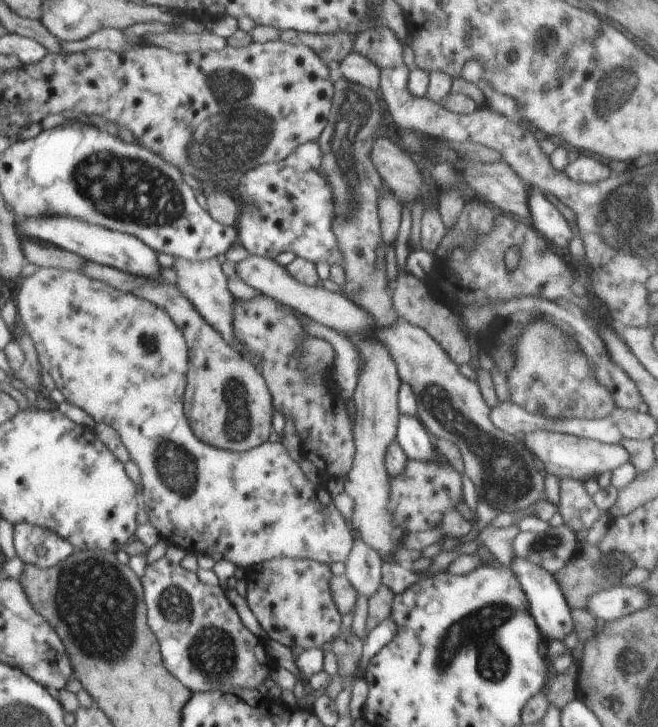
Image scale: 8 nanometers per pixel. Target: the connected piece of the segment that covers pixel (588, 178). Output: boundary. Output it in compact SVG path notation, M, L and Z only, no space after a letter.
M579 154L576 160L567 164L563 174L572 182L595 185L606 182L612 173L597 158Z

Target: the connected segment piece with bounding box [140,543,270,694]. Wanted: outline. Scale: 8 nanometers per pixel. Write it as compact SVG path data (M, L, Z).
M168 543L165 555L149 564L143 579L140 578L145 587L145 600L149 608L149 626L153 628L153 632L157 632L157 638L161 640L169 672L194 694L208 691L233 693L239 686L245 689L247 686L249 689L259 686L269 674L267 660L270 657L263 647L257 648L259 639L241 624L233 606L227 602L221 586L208 586L197 578L195 572L189 572L181 566L181 560L187 553L184 549Z

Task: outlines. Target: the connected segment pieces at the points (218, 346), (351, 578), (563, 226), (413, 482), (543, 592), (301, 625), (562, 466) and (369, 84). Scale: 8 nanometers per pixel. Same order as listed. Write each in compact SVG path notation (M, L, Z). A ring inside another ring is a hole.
M89 261L83 268L83 272L93 279L104 281L106 284L120 289L122 292L135 293L137 297L153 302L158 308L165 310L184 333L192 357L189 368L189 388L186 389L185 394L185 413L188 420L193 422L193 433L201 441L230 452L246 452L267 442L271 433L271 412L273 412L267 382L257 366L225 342L221 334L195 309L188 297L180 292L176 284L169 284L165 280L157 281L148 277L139 277L92 261Z
M357 538L348 559L343 563L343 575L357 595L371 597L379 589L382 561L373 548Z
M533 192L529 200L530 216L528 223L534 230L557 246L567 247L572 233L567 221L557 210L546 200L543 192Z
M441 457L437 463L408 460L404 472L393 477L392 501L396 504L397 525L400 525L405 533L432 531L445 510L451 510L455 504L463 501L461 476Z
M513 556L511 565L509 566L510 572L516 577L520 584L520 588L527 598L528 614L533 618L536 628L541 630L541 635L547 639L561 638L569 632L571 634L571 618L569 618L568 604L565 604L566 598L561 596L557 584L553 582L551 574L547 574L547 570L541 568L540 565L534 564L532 561L526 559L519 559Z
M280 557L257 564L245 570L247 585L247 607L267 633L267 638L285 647L299 646L302 649L320 648L322 644L333 641L339 632L339 614L333 606L330 592L332 574L327 565L310 559L289 559ZM281 572L283 578L283 604L281 612L273 612L277 600L273 588L269 586L269 574Z
M542 429L525 433L522 442L530 452L533 452L534 456L537 456L544 472L557 479L571 478L582 481L589 474L613 471L629 459L627 452L617 444L611 445Z
M351 52L339 62L339 73L345 81L378 91L380 72L369 60Z

